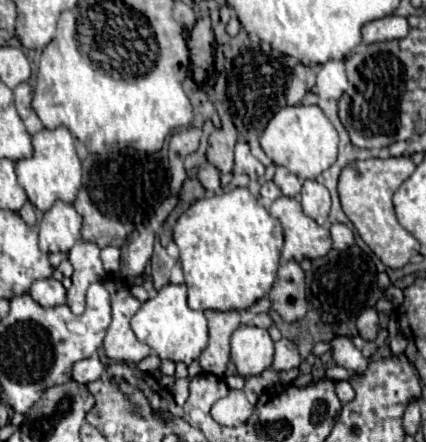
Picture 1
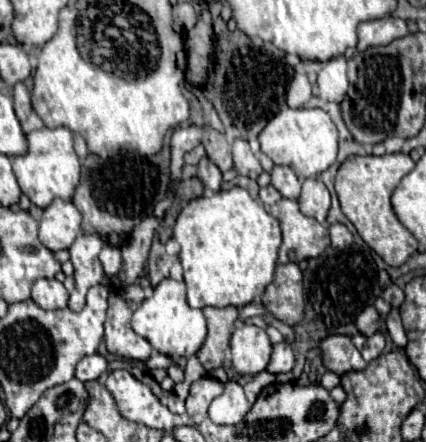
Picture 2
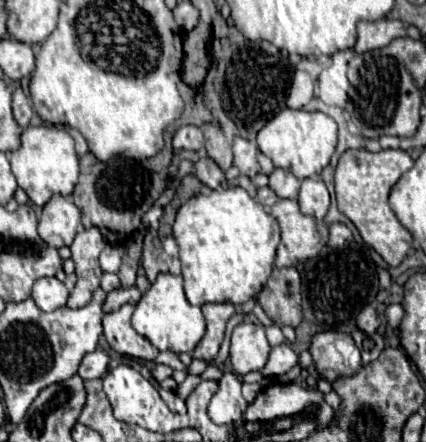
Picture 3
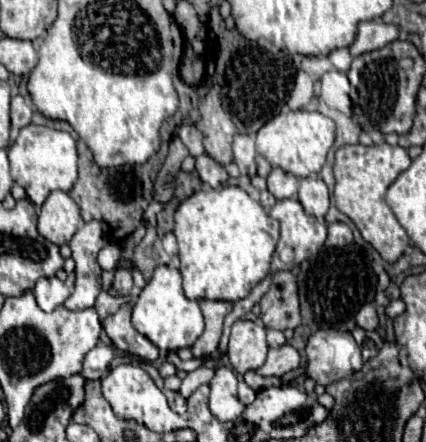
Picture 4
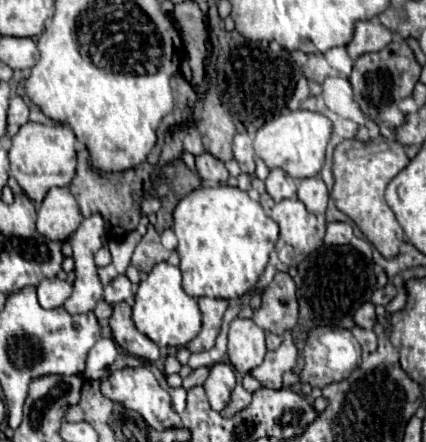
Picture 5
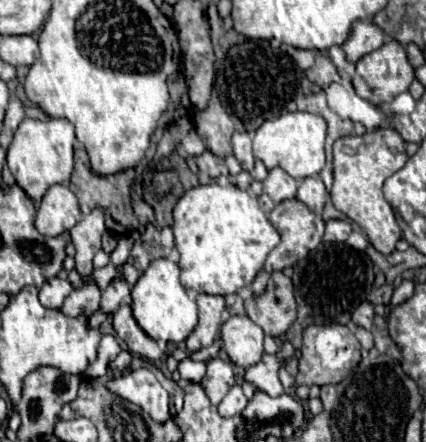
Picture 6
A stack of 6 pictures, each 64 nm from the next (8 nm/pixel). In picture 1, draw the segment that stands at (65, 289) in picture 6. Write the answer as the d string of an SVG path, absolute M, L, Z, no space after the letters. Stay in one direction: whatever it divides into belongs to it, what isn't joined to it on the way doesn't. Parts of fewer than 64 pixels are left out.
M56 278L36 280L30 288L30 296L44 308L54 308L66 304L66 288Z

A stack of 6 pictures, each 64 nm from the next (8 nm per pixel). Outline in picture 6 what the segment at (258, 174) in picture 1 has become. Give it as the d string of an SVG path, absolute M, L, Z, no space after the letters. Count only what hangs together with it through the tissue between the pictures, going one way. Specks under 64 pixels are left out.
M234 132L234 136L232 136L232 150L234 150L234 156L240 162L242 170L252 172L254 156L252 156L252 138L250 138L250 134Z

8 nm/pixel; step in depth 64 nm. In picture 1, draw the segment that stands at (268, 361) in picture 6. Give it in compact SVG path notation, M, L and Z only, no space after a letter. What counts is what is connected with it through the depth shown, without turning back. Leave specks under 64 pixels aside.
M282 338L274 344L274 360L272 360L272 368L282 372L282 370L292 370L296 366L300 366L300 356L298 356L298 348L296 344L292 344L290 340Z

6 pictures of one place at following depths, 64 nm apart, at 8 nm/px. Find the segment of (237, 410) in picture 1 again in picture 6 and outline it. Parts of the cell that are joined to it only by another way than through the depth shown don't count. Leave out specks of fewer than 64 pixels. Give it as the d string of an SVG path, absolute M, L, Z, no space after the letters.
M210 358L206 364L208 364L208 372L202 380L202 388L210 398L210 402L218 406L220 400L226 396L226 392L234 386L234 372L232 366L222 358Z

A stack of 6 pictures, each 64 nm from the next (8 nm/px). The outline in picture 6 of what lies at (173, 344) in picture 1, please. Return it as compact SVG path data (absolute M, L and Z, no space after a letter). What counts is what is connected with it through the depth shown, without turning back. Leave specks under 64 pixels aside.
M158 258L152 260L152 264L148 264L148 268L142 272L142 276L132 288L132 312L136 316L136 322L154 340L174 344L184 342L192 328L198 324L196 302L188 296L178 276L180 276L178 264L170 262L168 258Z

